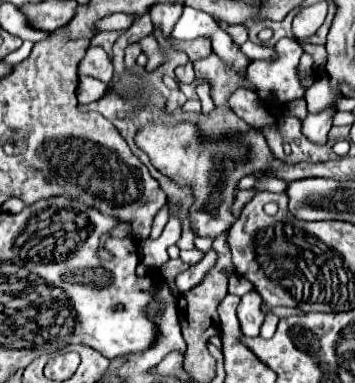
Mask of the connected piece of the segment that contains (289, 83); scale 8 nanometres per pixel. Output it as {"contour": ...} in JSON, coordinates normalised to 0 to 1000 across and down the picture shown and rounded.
{"contour":[[[794,99],[794,104],[783,104],[777,131],[783,131],[783,157],[772,157],[772,162],[738,162],[738,157],[710,162],[693,198],[687,198],[687,209],[699,219],[715,219],[715,235],[727,245],[732,272],[749,272],[761,261],[806,272],[806,266],[823,266],[823,261],[856,251],[856,230],[845,225],[845,209],[834,193],[834,172],[839,172],[839,157],[851,146],[851,125],[839,120],[834,104]]]}

